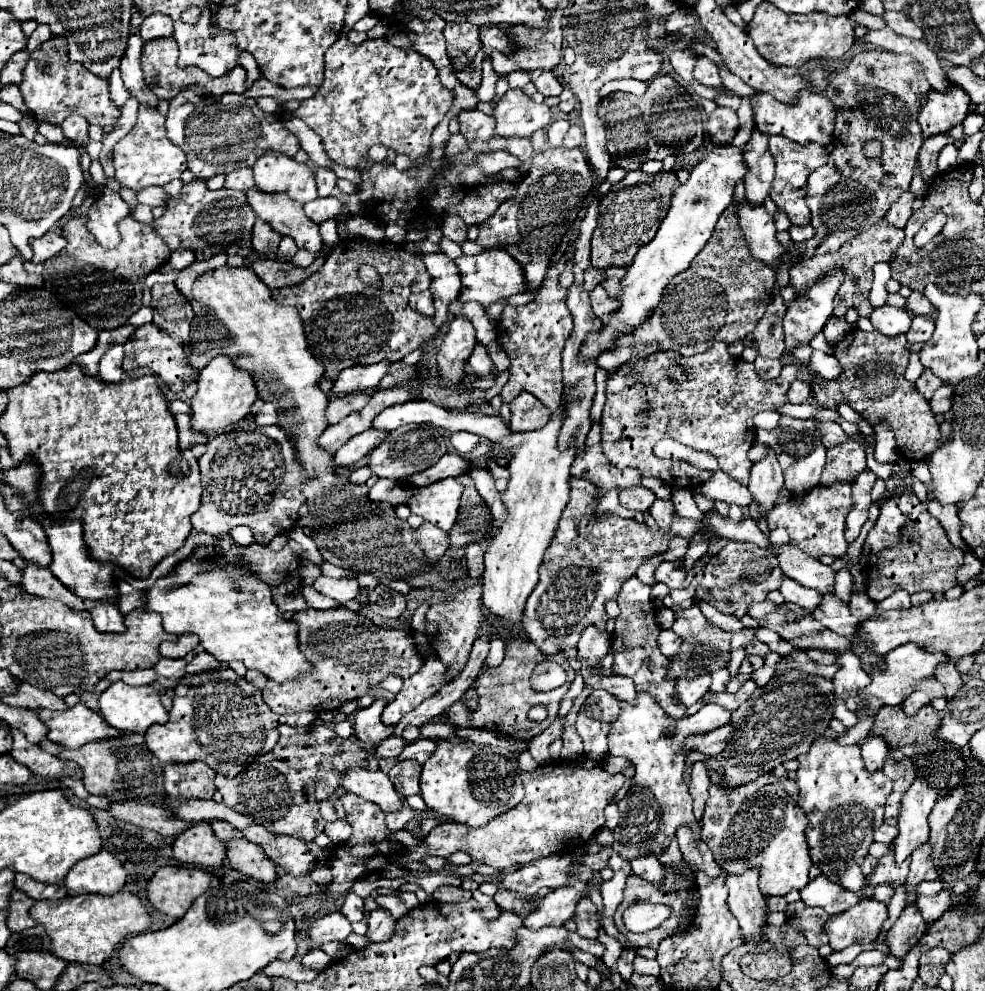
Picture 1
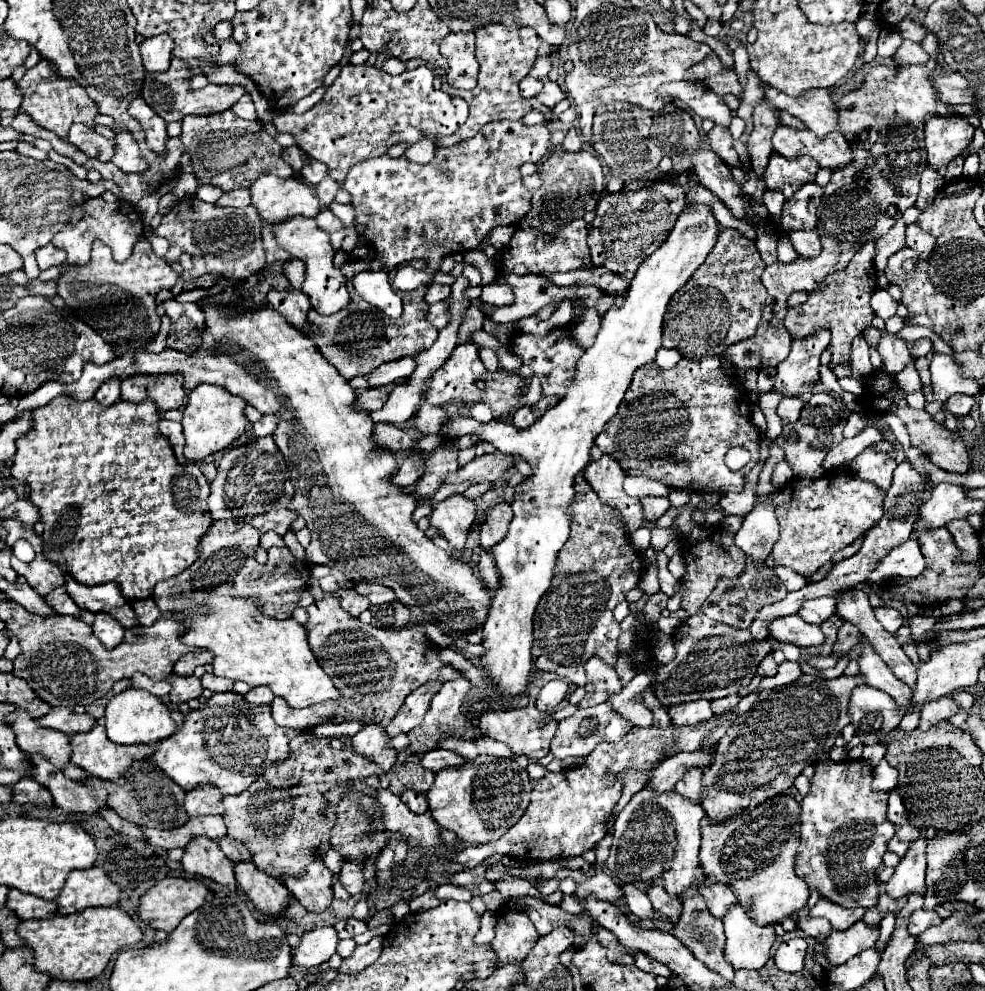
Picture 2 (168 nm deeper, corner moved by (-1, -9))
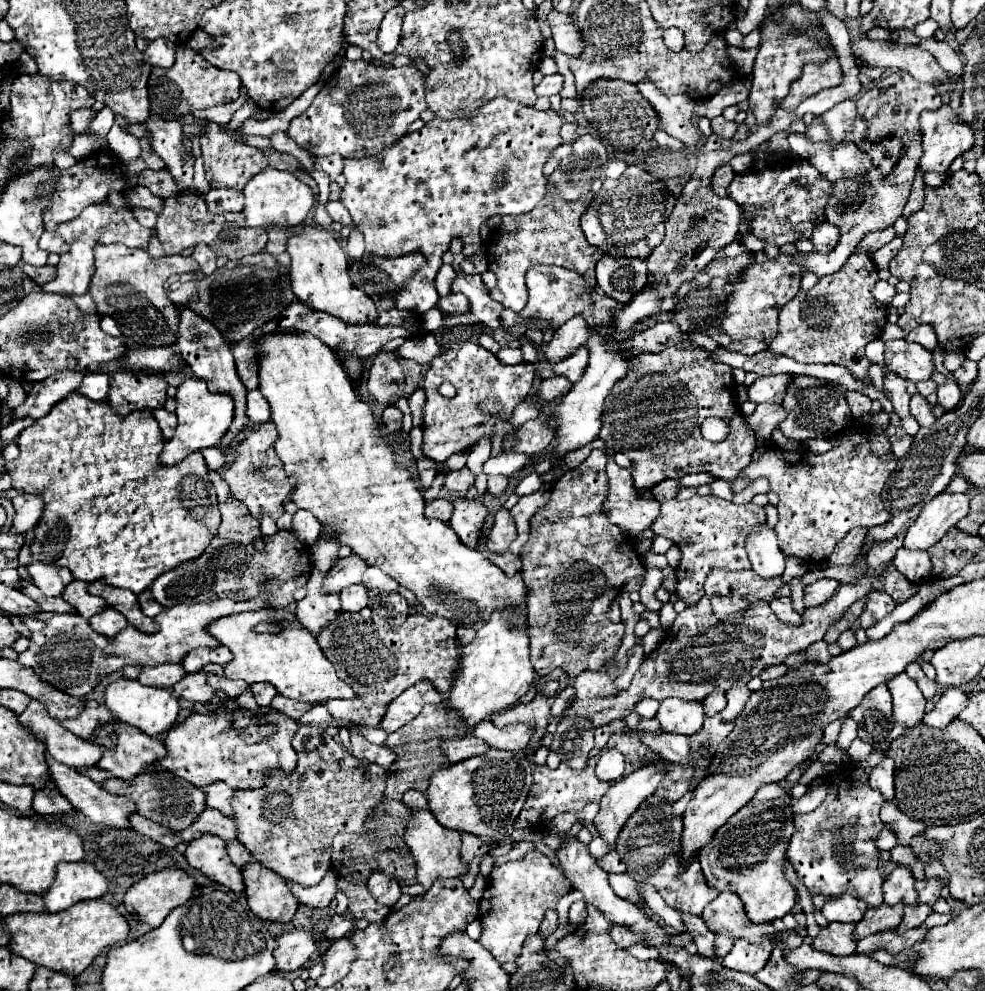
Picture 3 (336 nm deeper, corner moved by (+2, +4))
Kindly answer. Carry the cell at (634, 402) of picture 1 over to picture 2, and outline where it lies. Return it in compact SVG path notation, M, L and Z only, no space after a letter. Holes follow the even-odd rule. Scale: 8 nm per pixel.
M717 355L713 357L699 357L699 359L681 359L671 369L659 369L655 363L649 363L645 367L639 367L633 375L633 381L625 393L625 399L621 401L621 407L617 415L605 425L601 435L595 439L597 447L613 455L617 463L623 467L627 475L647 475L653 481L659 481L667 487L675 489L687 489L693 493L727 493L743 491L743 475L759 461L759 439L761 433L757 425L751 421L751 403L749 397L743 395L743 387L733 383L729 375L721 369L721 359ZM743 445L753 461L749 461L741 471L727 469L723 457L725 453L735 447ZM671 459L687 459L687 467L675 467L671 465Z

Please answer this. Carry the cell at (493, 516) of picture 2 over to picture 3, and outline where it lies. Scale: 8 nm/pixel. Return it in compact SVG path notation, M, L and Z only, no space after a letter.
M506 508L498 510L494 516L494 528L490 536L486 538L486 548L494 554L508 552L510 544L516 540L516 526L510 518L510 512Z

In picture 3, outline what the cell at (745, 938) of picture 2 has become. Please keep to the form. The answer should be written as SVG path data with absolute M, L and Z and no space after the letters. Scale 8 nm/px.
M736 940L730 954L722 960L722 966L746 974L756 974L766 966L770 954L772 954L772 944L768 944L766 940L760 946L750 944L746 940Z

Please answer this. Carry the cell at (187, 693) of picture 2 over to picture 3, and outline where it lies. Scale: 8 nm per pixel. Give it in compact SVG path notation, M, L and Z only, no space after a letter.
M206 672L186 674L186 678L182 678L182 682L178 682L172 688L172 692L176 698L184 698L188 702L200 702L200 704L212 704L216 696L206 682Z

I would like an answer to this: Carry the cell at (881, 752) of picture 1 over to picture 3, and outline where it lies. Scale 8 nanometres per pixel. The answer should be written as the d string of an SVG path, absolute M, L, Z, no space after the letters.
M886 756L876 768L872 768L868 784L880 790L886 802L894 800L894 760L890 756Z

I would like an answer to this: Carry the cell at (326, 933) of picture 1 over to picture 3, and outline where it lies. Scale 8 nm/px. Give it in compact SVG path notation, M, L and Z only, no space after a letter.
M296 930L296 932L286 932L276 938L276 948L274 948L274 958L276 958L276 970L278 972L292 972L300 970L308 958L316 952L318 940L314 938L314 932L306 930Z

